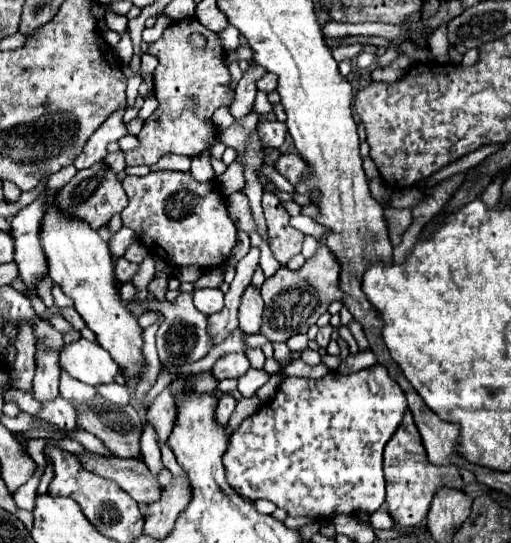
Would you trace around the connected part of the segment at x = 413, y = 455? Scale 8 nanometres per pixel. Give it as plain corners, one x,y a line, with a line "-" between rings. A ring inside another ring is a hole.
406,411
404,419
398,427
398,431
392,435
392,439
384,447
384,477
386,477
386,507
388,513
392,513
394,523
400,527
418,527
430,507
430,501
434,493
440,487
464,487
462,477
458,473
456,465
432,465
426,457
426,449
422,445
420,433
414,425
412,413

